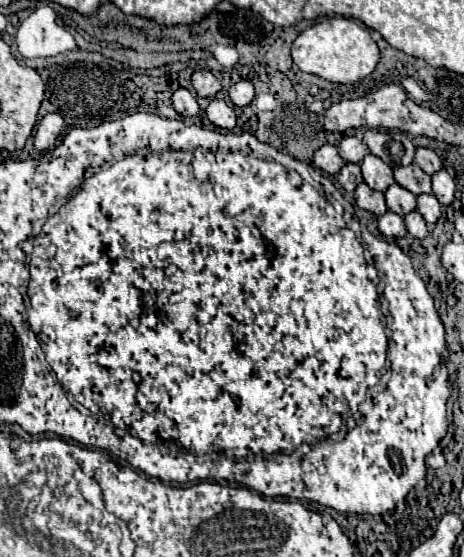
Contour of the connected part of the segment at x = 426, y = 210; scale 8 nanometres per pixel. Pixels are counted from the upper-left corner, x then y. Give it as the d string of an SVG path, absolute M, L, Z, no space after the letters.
M421 193L417 197L417 211L423 215L427 225L435 225L441 215L441 205L433 193Z

